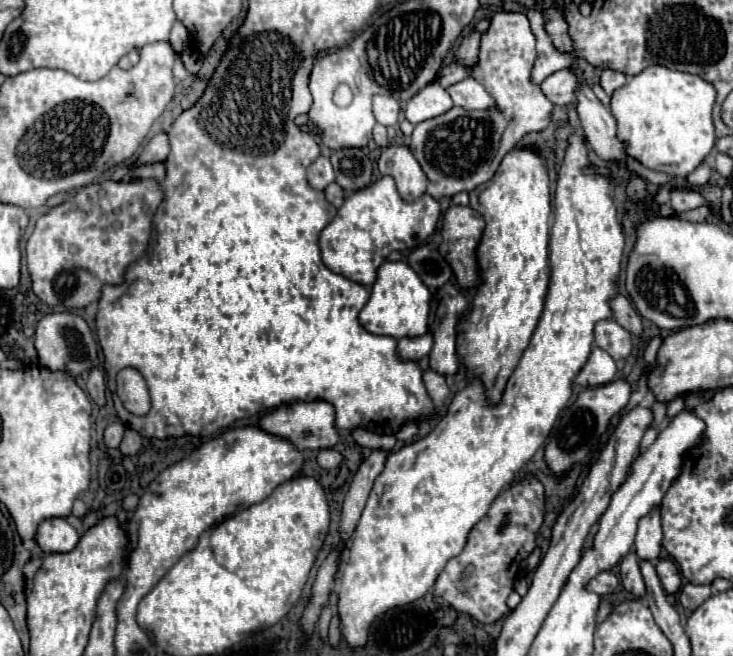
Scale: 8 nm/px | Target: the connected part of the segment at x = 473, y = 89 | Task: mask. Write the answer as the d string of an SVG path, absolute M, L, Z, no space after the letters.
M465 78L465 80L449 86L447 92L457 106L463 106L463 108L469 108L469 110L473 110L473 108L493 108L495 106L493 98L473 78Z

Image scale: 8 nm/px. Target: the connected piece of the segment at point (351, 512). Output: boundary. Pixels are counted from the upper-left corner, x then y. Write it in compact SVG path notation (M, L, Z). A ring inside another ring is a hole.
M373 450L371 456L359 466L359 470L349 486L349 492L345 496L345 502L343 502L343 512L341 512L341 520L339 520L341 544L345 544L351 538L351 534L361 518L367 496L371 492L371 486L373 486L375 478L379 476L379 472L383 470L383 466L385 466L385 452L381 452L381 450Z

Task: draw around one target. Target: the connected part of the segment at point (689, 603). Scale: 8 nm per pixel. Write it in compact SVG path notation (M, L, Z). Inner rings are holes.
M683 584L679 590L679 602L685 610L695 610L699 604L703 604L711 596L709 586L695 586L695 584Z

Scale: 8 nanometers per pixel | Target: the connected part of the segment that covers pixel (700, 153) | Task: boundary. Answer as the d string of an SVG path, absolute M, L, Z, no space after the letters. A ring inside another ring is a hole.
M665 66L645 68L611 96L617 136L627 142L627 154L643 166L667 172L673 178L687 178L711 154L717 140L713 104L715 88L707 80Z

